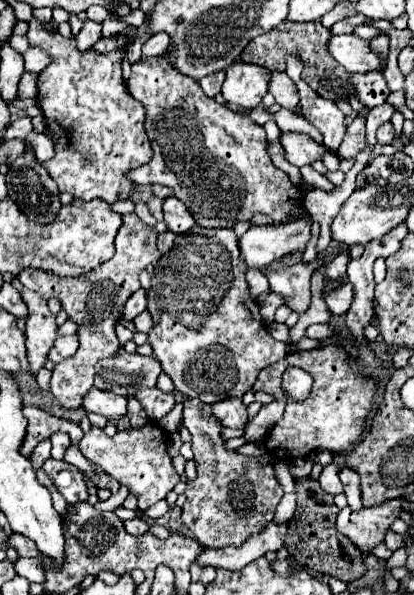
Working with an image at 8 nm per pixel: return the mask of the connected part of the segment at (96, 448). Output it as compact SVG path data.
M147 423L141 429L115 433L113 437L105 435L97 427L91 427L91 431L81 439L79 449L91 463L101 465L105 473L115 477L121 485L127 485L129 491L137 495L139 509L147 511L159 499L165 499L165 495L179 483L179 473L167 455L167 439L167 433L157 423Z

